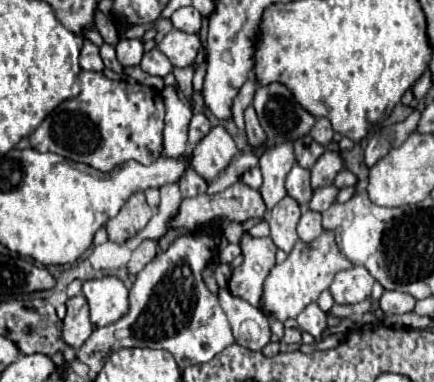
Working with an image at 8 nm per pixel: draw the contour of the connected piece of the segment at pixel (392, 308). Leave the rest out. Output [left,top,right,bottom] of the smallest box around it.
[380,290,416,316]

